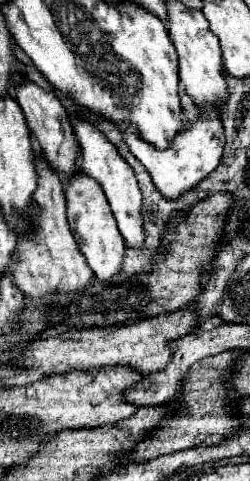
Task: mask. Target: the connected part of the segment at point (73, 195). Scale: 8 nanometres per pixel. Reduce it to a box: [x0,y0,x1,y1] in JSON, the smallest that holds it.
[65,172,127,282]

